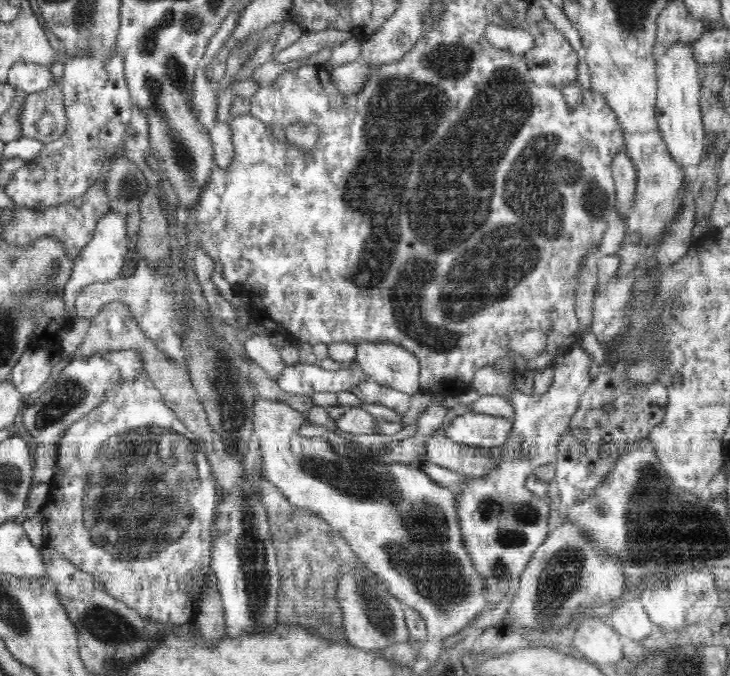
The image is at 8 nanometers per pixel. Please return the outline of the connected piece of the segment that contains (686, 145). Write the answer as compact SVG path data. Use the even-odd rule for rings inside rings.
M676 44L666 50L655 63L657 78L656 122L674 161L682 168L696 165L705 156L705 132L700 106L701 86L698 82L698 61L690 45Z

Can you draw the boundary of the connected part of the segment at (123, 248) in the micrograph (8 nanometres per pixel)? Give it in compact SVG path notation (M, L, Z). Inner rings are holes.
M110 211L97 222L94 229L92 240L82 249L79 258L75 259L74 269L69 282L63 290L64 309L71 320L76 320L76 298L82 290L90 284L96 282L109 282L115 280L125 267L126 255L128 252L128 231L126 231L126 219L122 215Z

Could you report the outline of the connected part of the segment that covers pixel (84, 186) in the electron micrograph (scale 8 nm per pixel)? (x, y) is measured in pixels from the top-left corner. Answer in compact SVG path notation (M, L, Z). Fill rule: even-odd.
M117 46L111 50L106 60L93 54L74 58L60 55L63 63L61 82L66 105L66 132L58 140L44 143L40 156L26 161L20 170L13 172L5 192L16 206L45 209L80 197L101 180L107 164L120 150L127 135L126 124L130 122L133 104L124 75L123 55Z

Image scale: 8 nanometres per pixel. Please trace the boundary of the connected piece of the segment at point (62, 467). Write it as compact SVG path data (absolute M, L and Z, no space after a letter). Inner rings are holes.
M148 373L140 374L136 380L128 380L128 382L122 380L116 385L117 388L107 393L107 398L102 400L94 410L90 410L80 420L76 420L64 432L64 436L60 440L57 448L57 471L50 481L50 496L44 508L37 514L44 527L42 547L53 548L57 554L61 554L78 570L91 574L102 589L116 600L136 609L141 617L175 625L189 623L194 621L198 612L207 575L213 572L211 567L213 520L220 490L211 471L210 463L206 460L206 455L202 450L202 439L190 432L178 420L175 412L164 404L160 392L154 386Z

